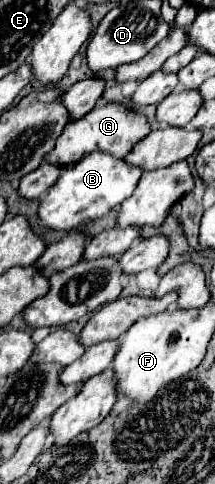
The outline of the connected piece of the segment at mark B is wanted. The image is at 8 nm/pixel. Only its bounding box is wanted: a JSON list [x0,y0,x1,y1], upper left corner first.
[39,151,141,231]

